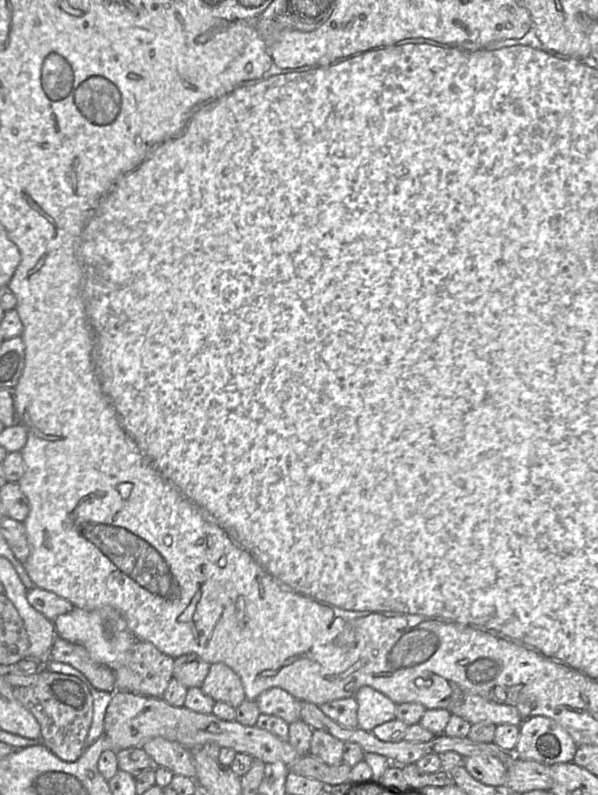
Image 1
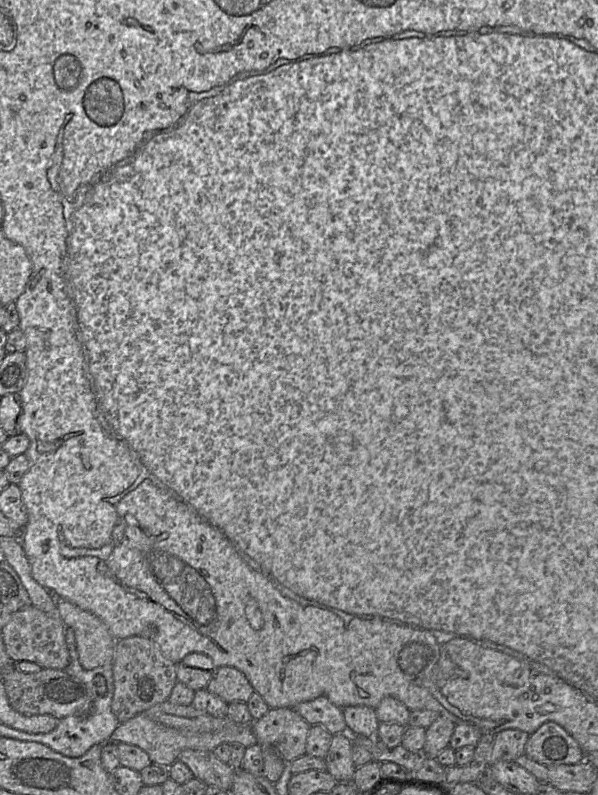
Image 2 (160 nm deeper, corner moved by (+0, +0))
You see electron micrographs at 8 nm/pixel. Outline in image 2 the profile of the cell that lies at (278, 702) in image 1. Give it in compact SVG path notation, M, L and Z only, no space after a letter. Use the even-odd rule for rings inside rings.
M326 697L300 703L292 709L311 726L321 726L333 736L348 734L342 708L335 706Z

